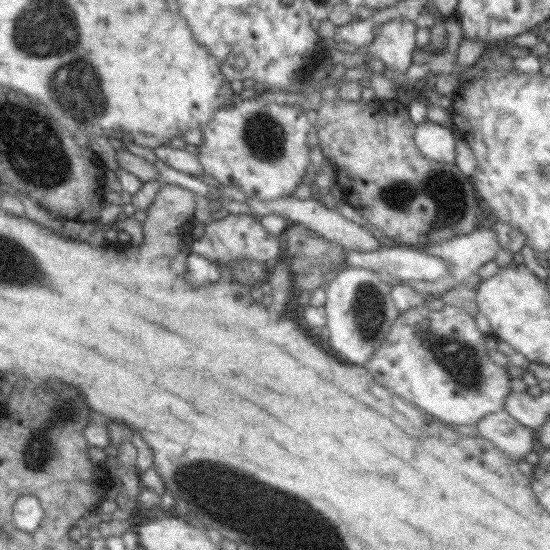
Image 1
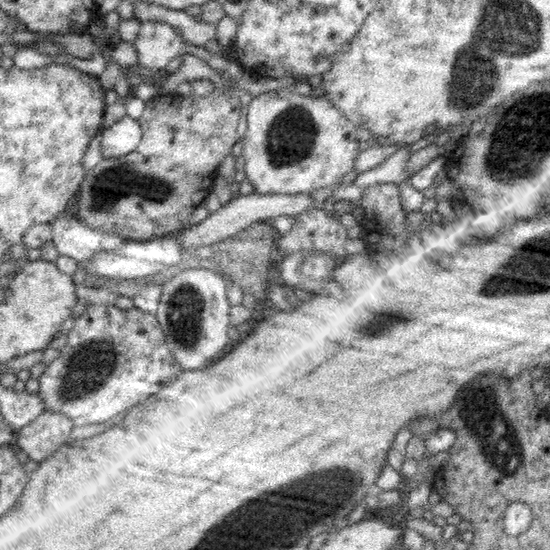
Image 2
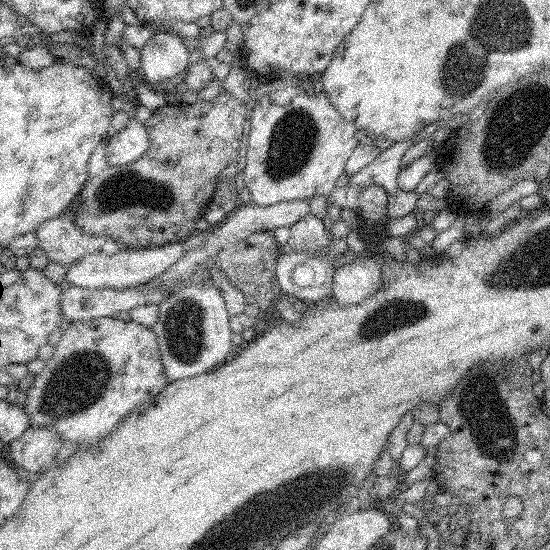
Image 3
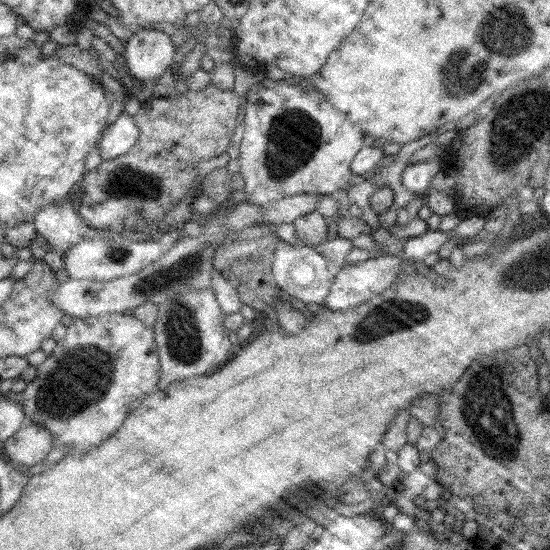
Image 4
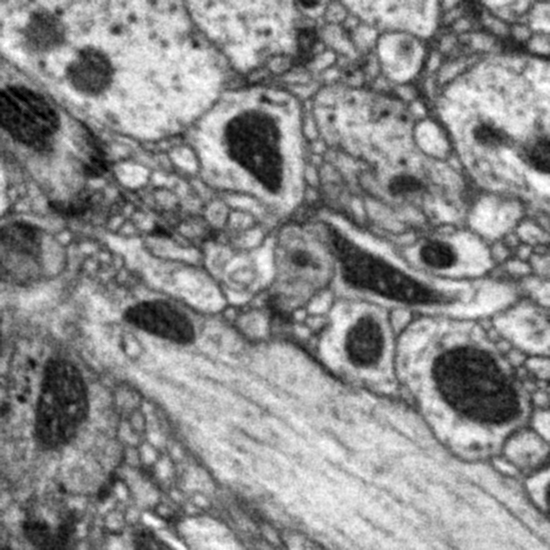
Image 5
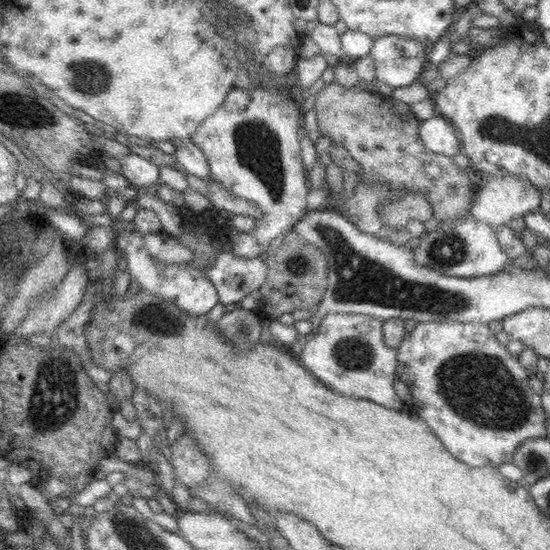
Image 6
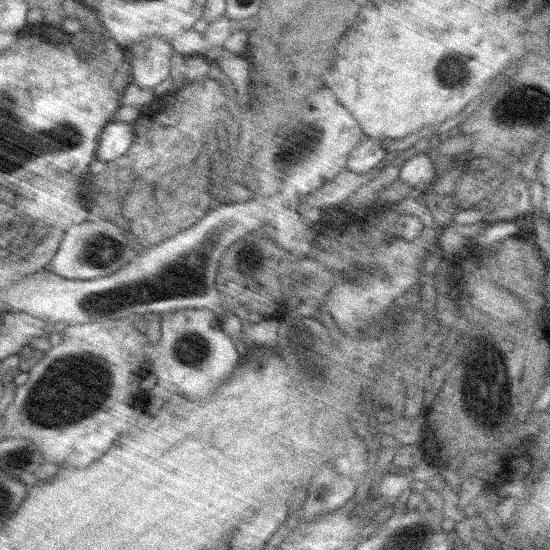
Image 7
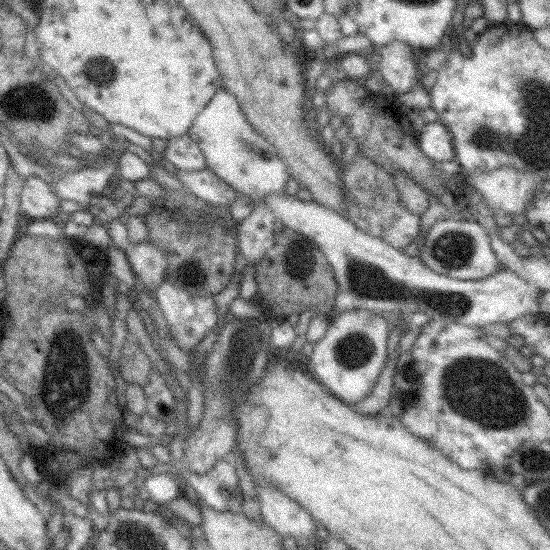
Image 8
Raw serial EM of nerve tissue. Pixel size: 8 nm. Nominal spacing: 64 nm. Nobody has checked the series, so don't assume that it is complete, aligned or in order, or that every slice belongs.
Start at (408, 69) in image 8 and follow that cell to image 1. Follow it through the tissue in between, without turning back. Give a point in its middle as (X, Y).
(394, 45)

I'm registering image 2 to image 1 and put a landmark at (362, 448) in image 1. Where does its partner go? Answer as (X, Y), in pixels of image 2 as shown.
(182, 450)

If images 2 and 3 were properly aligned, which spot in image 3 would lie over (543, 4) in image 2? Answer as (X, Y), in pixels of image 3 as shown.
(535, 1)

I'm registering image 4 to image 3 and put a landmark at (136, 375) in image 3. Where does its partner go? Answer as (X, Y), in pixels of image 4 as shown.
(137, 371)

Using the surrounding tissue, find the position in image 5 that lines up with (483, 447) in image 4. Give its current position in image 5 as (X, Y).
(66, 447)

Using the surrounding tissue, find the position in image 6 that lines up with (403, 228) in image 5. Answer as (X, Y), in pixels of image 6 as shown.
(408, 229)

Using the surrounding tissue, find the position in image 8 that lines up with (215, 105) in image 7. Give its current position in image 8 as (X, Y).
(334, 105)

